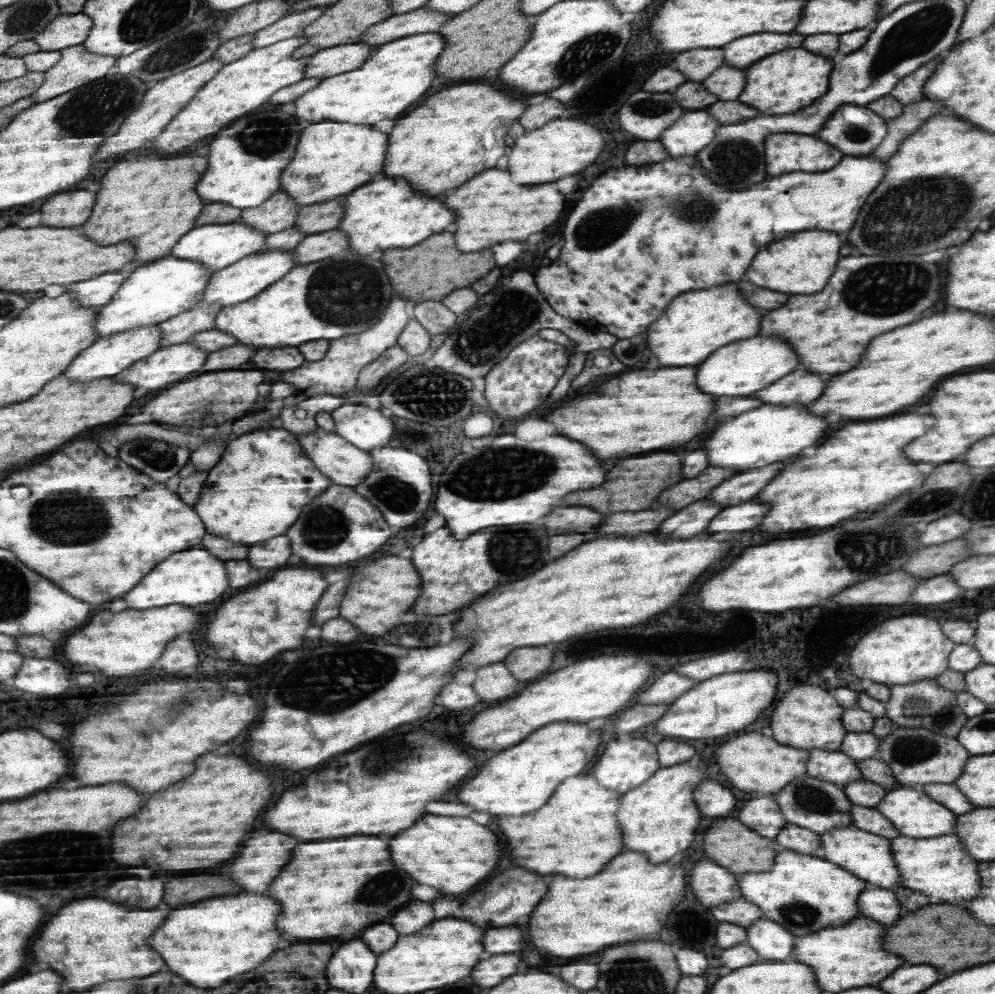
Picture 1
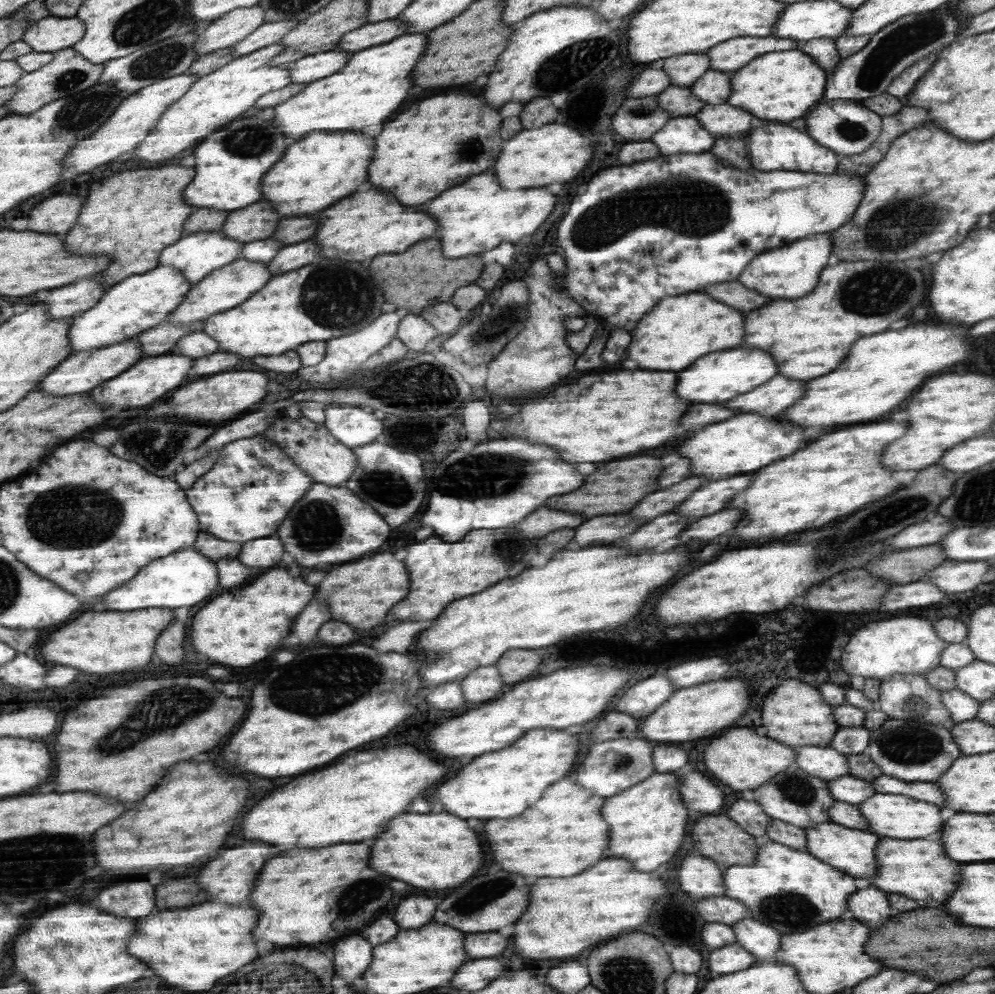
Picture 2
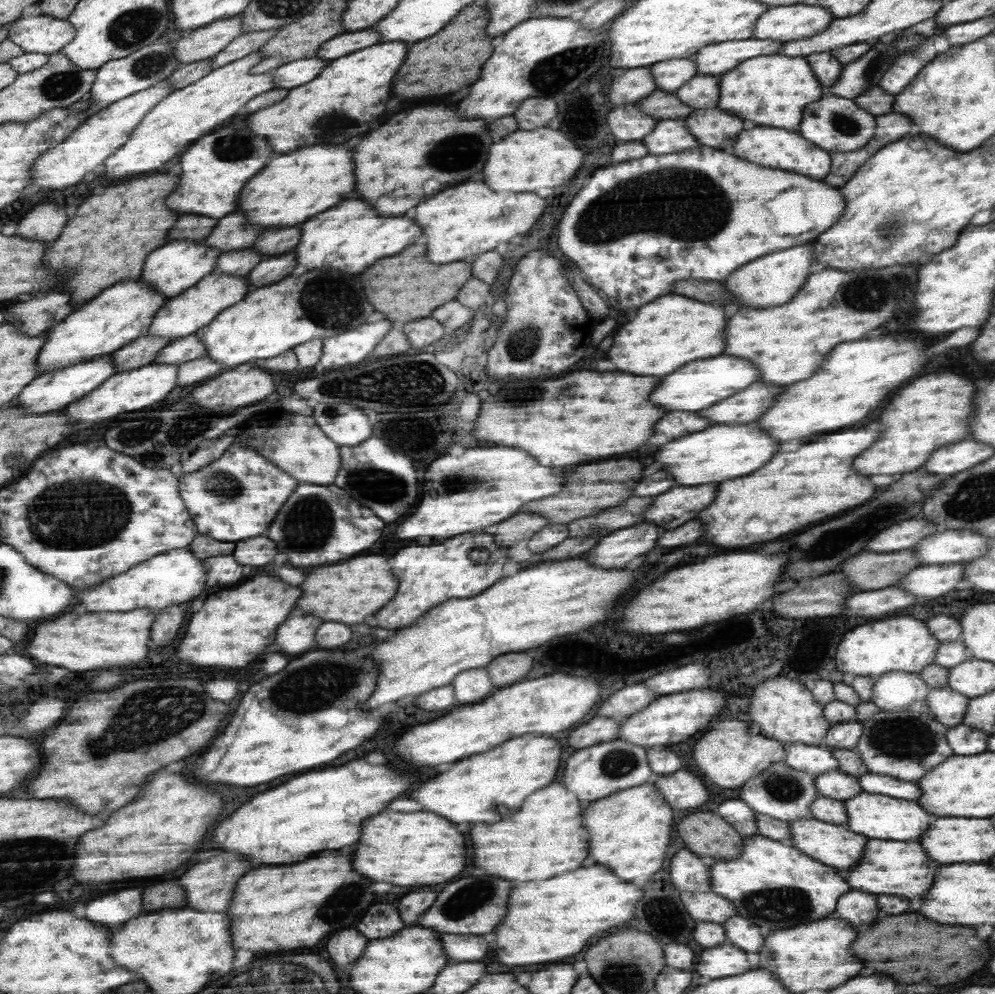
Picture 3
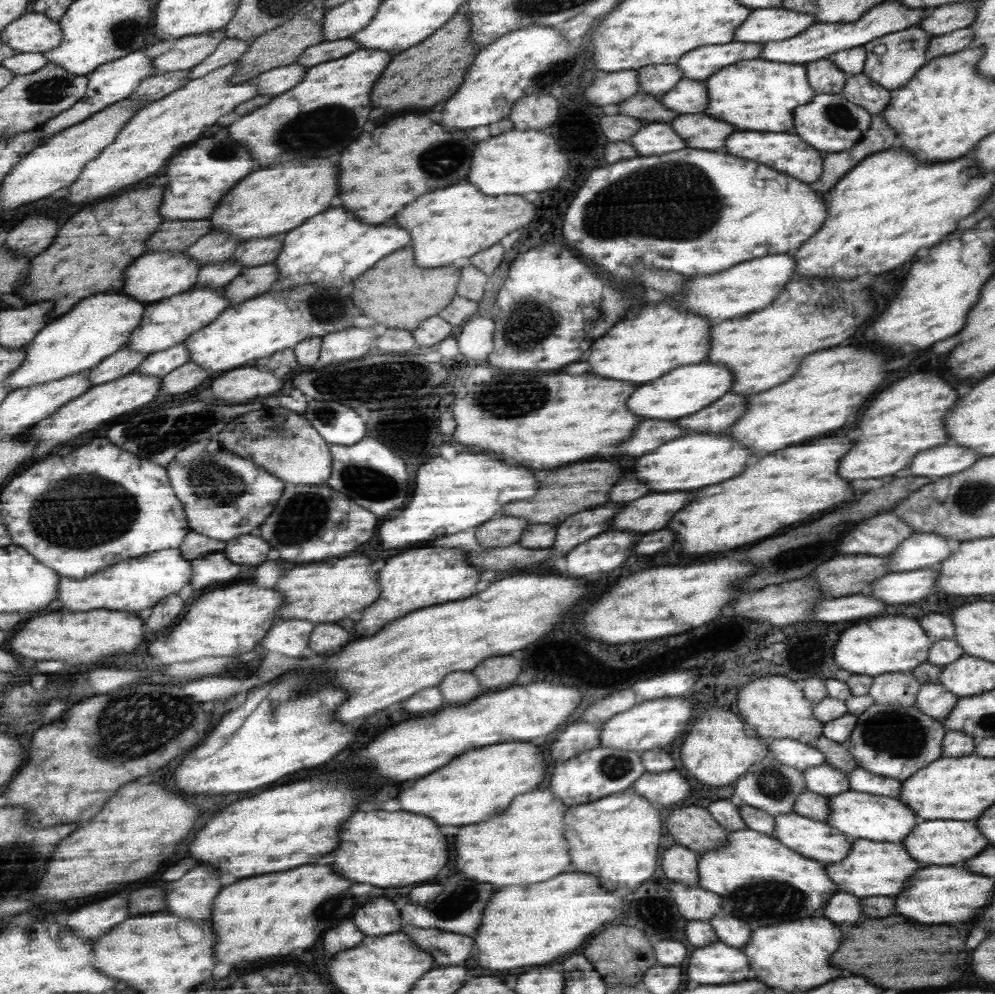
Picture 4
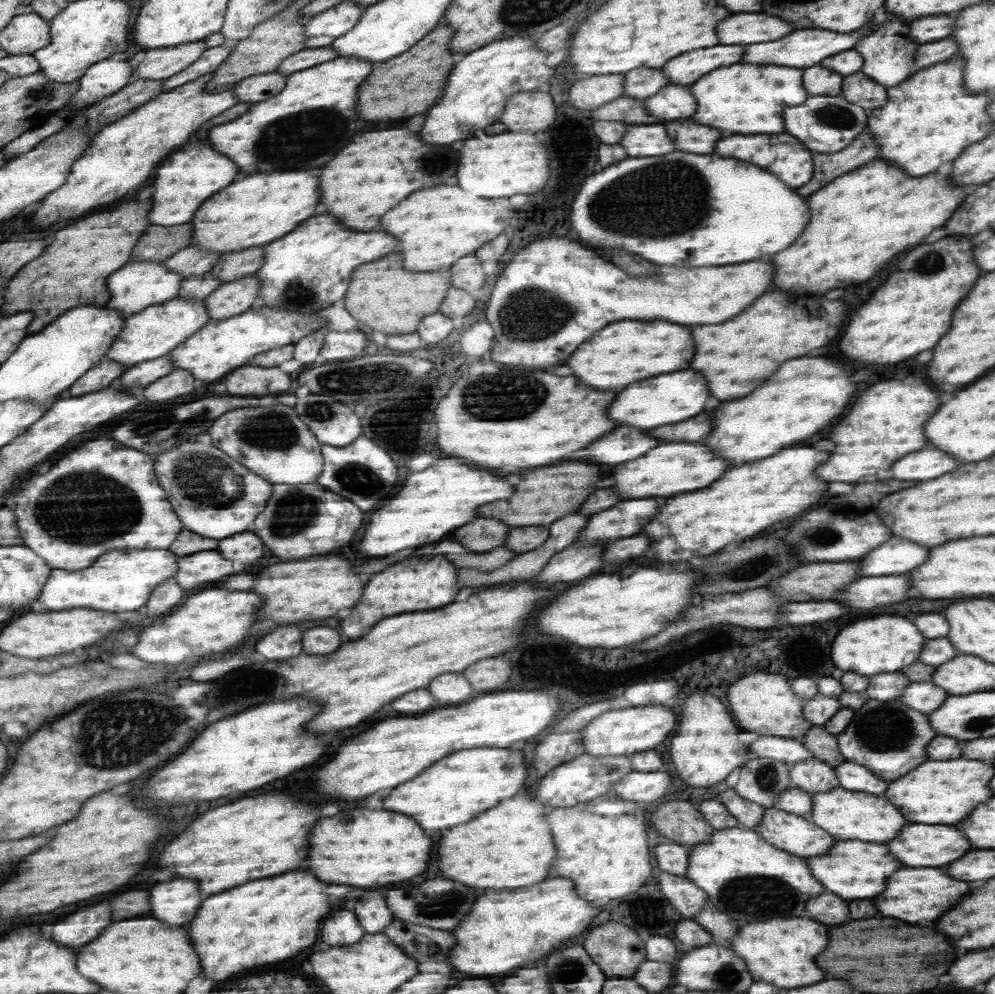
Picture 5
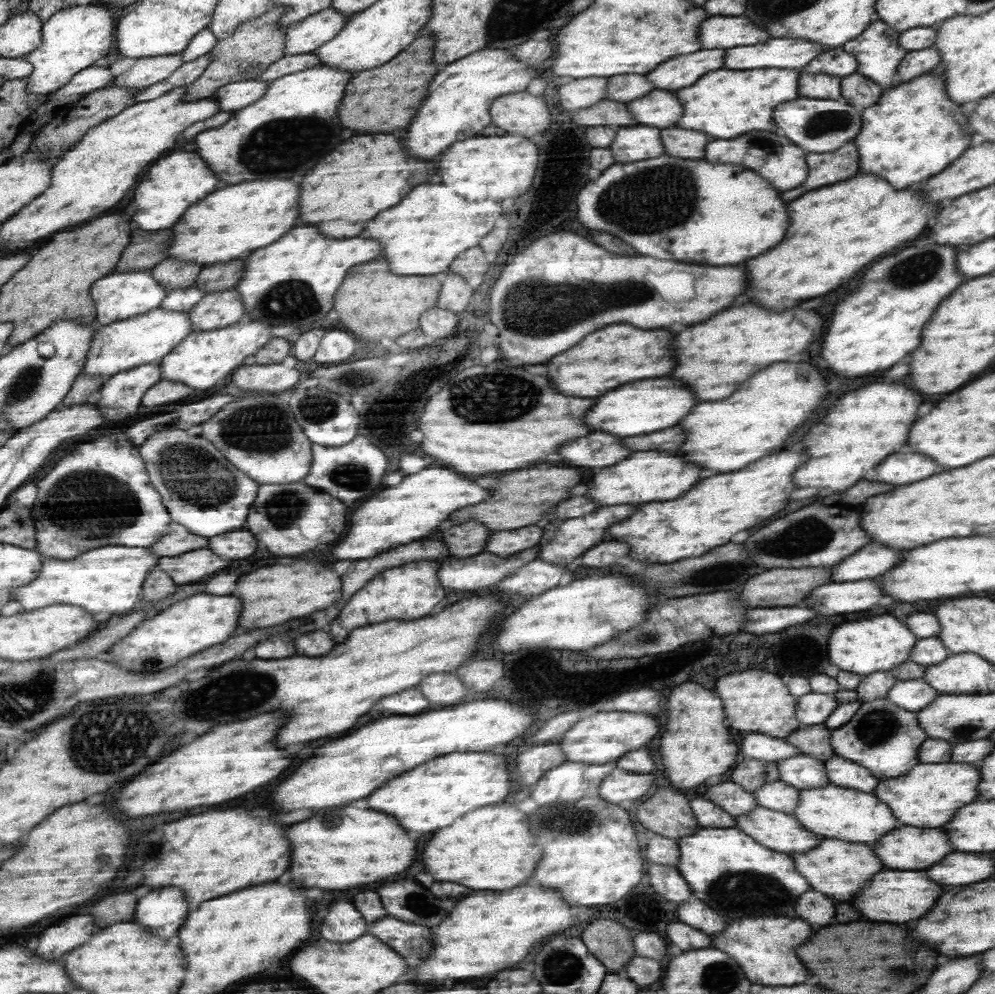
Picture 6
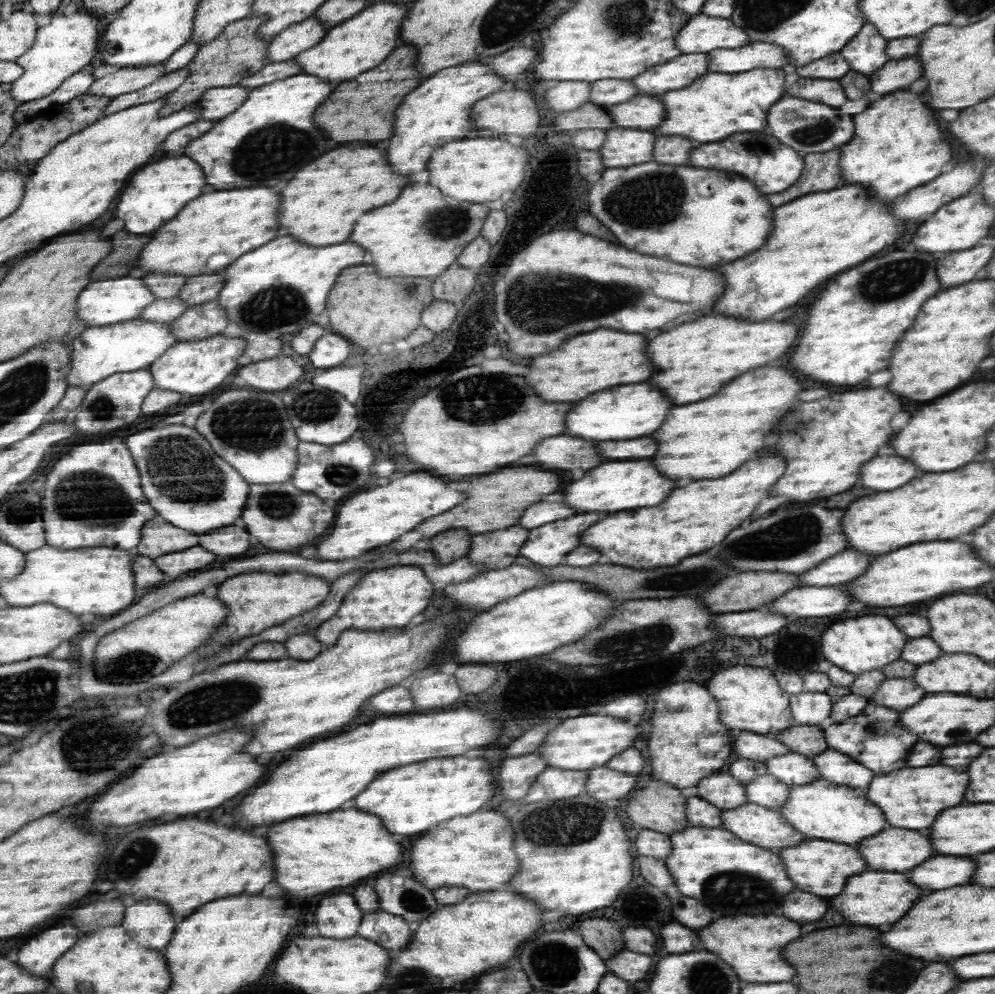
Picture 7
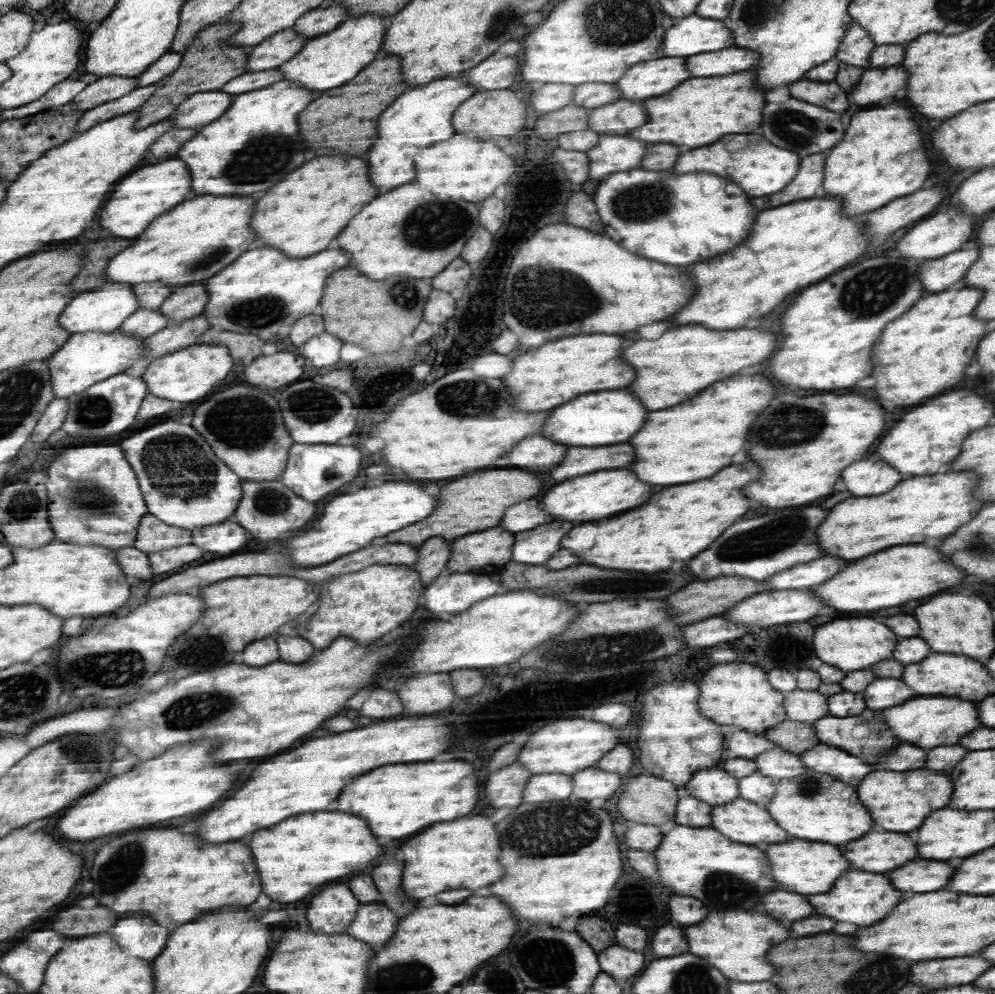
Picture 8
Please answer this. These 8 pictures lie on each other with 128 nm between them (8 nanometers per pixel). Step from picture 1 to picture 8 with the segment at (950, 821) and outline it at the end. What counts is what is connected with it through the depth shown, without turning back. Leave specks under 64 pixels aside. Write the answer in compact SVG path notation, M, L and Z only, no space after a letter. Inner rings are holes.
M808 770L794 778L776 781L776 795L766 804L773 819L792 837L812 842L846 844L858 840L864 832L874 828L874 820L864 804L858 800L856 790L828 774Z

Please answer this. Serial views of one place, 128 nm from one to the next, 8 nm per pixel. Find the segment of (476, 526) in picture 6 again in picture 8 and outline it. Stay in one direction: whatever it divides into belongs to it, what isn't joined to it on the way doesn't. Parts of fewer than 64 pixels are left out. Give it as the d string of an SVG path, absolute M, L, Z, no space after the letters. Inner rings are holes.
M430 538L417 547L417 565L413 566L419 572L423 586L428 586L438 575L442 574L452 556L451 541L444 538Z

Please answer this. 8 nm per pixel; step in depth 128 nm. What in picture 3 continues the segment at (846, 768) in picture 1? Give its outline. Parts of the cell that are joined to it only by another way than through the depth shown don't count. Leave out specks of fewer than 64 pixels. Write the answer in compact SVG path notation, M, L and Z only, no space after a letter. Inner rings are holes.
M791 742L785 744L785 751L787 756L784 762L790 768L801 770L810 776L816 777L839 770L838 760L830 748L824 745L810 746L801 742Z

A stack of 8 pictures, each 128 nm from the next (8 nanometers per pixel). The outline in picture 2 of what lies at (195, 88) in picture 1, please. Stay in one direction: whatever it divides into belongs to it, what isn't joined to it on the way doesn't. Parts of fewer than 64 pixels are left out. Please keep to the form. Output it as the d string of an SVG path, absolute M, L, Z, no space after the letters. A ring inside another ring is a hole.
M185 73L158 80L150 86L145 86L135 93L129 94L128 98L117 107L117 110L103 122L103 126L99 130L86 140L81 140L81 142L75 144L72 151L68 153L74 154L74 156L70 156L70 168L74 168L78 172L88 172L88 170L94 170L94 168L108 164L108 162L130 160L132 152L138 148L138 145L142 144L144 138L147 138L149 132L157 126L163 112L171 104L177 102L179 98L186 95L189 88L198 80L198 76Z

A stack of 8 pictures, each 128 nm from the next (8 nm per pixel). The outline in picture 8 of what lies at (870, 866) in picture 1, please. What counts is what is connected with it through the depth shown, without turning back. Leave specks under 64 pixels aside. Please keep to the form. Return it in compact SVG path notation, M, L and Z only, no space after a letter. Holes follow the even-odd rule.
M741 797L728 804L713 806L712 813L711 827L733 841L764 847L792 837L773 819L766 806Z

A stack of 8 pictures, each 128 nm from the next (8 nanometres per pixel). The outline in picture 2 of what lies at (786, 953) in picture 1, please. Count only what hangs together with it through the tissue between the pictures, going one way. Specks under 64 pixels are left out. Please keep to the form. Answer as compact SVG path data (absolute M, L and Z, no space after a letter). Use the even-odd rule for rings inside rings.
M744 918L734 926L736 932L736 942L742 948L750 948L750 952L754 952L754 956L758 956L758 960L768 960L772 962L776 958L776 952L780 948L780 934L778 930L752 920L752 918Z

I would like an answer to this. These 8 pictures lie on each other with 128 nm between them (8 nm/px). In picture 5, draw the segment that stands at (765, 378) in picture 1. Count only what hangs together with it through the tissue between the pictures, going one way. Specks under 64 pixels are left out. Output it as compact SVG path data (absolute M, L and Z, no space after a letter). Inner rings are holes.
M670 372L662 376L654 376L654 380L642 380L642 384L630 384L618 394L618 404L614 404L614 420L622 420L622 424L638 426L638 428L656 428L662 424L676 424L688 418L694 418L706 408L710 400L708 384L698 372Z

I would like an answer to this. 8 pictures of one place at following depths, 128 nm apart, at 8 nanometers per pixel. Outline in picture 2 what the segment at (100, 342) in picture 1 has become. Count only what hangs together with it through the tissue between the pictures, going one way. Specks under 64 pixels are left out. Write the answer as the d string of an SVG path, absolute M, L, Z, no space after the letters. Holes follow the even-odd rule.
M137 338L126 339L106 348L82 352L76 351L64 362L61 362L46 379L43 379L36 390L40 389L41 391L49 392L49 395L61 397L83 392L88 393L105 381L116 378L122 372L129 370L133 364L136 364L142 358L143 346Z

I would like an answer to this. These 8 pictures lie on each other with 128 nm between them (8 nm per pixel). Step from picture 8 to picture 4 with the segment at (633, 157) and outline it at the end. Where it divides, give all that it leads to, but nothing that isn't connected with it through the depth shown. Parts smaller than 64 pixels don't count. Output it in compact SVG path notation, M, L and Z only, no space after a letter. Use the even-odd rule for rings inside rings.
M652 122L642 126L630 140L640 156L654 156L654 154L668 154L686 148L684 138L680 138L670 124Z

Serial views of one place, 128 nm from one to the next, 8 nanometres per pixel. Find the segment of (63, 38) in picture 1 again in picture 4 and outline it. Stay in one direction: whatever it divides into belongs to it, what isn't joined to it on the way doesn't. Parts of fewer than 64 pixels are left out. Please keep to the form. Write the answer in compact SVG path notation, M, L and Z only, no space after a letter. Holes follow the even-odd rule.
M26 13L6 29L1 38L18 53L43 53L62 44L62 28L45 14Z

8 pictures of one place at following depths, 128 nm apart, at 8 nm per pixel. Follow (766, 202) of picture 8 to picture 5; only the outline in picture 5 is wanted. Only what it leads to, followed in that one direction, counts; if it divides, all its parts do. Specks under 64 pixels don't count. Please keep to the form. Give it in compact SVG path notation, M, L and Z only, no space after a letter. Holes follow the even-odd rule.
M866 128L844 150L830 154L818 154L818 176L814 176L814 184L806 184L798 188L798 192L802 192L802 196L810 196L822 186L826 186L828 182L832 182L834 178L846 172L852 172L868 164L874 158L878 158L878 148Z

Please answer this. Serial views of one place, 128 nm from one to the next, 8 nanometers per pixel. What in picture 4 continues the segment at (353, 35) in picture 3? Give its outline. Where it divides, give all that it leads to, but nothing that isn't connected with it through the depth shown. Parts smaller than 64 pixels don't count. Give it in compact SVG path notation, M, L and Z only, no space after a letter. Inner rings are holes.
M350 39L322 41L320 44L309 47L308 50L303 52L301 58L294 63L310 68L311 66L328 62L328 60L344 58L360 48L360 43Z

